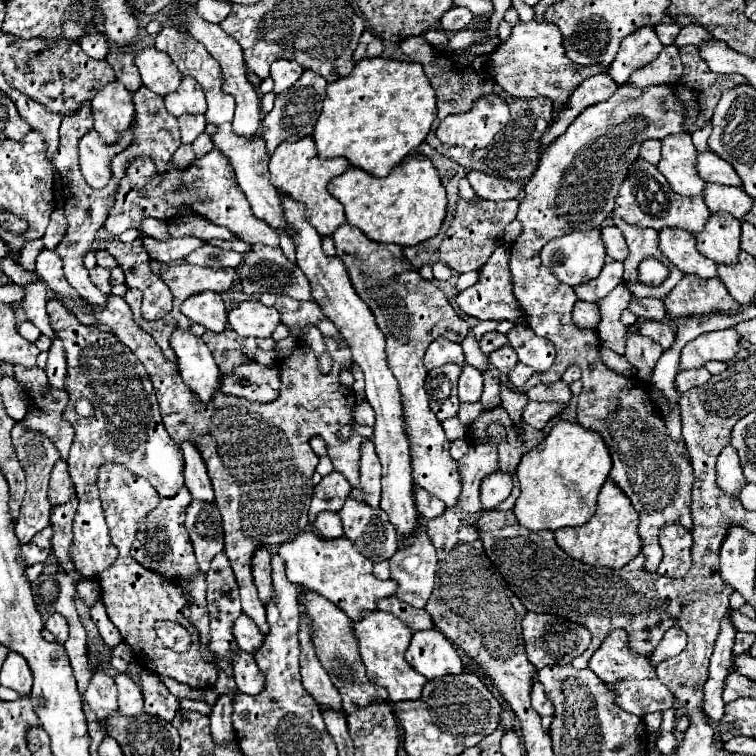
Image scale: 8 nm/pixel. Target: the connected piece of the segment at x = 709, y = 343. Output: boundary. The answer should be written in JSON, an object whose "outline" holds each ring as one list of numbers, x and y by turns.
{"outline":[[734,328,702,334,694,340,690,340,680,354,680,370,700,368,710,360,722,360,730,362,736,358,740,350,740,336]]}

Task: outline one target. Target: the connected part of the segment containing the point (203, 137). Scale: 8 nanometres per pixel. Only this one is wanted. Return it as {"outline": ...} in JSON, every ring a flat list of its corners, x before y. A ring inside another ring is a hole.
{"outline":[[200,134,200,136,194,140,192,148,194,148,196,158,202,158,204,154,208,154,208,152,212,150,212,140,210,140,210,136,208,136,208,134]]}

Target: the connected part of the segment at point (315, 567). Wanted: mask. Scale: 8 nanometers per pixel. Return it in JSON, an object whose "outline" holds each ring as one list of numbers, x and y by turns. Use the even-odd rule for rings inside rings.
{"outline":[[304,532,294,540,284,542,278,548,278,554,282,560,286,560,286,576,290,582,302,584,306,590,322,594,340,610,344,610,352,622,362,620,362,612,376,610,376,602,380,598,394,596,396,592,396,580,378,580,372,574,372,562,362,556,344,536,326,540,314,532]]}

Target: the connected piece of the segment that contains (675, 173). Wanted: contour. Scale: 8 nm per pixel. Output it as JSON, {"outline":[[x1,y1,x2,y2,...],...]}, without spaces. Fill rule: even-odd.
{"outline":[[674,134,662,140,662,158,658,170,664,174,674,192,682,196,698,196,706,182,696,172,696,148,690,134]]}

